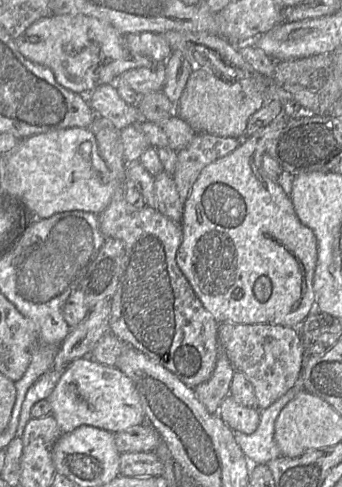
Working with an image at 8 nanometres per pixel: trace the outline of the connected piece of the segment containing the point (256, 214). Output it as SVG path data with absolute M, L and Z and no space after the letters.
M281 115L267 126L259 129L250 137L244 137L233 152L217 159L204 167L192 186L191 192L184 203L182 225L182 242L176 254L176 262L185 275L203 306L220 323L236 324L276 324L293 327L303 322L316 308L313 278L318 258L317 238L313 231L305 226L297 216L293 202L284 189L268 176L262 166L263 155L267 147L287 126L291 118Z

